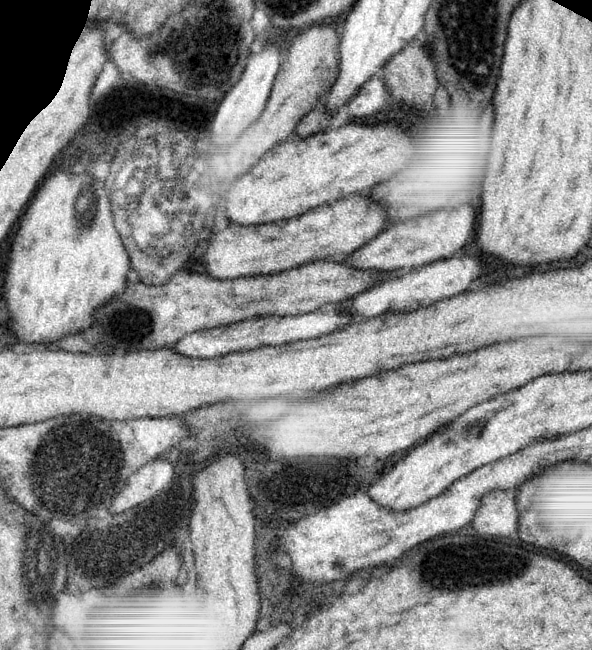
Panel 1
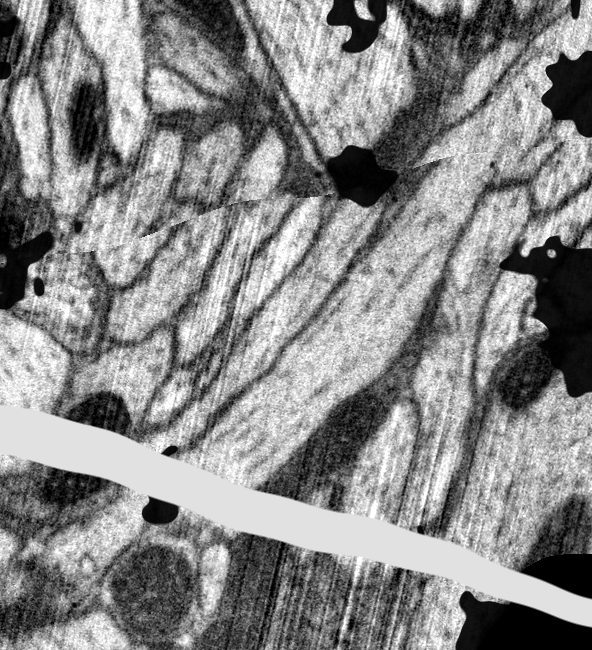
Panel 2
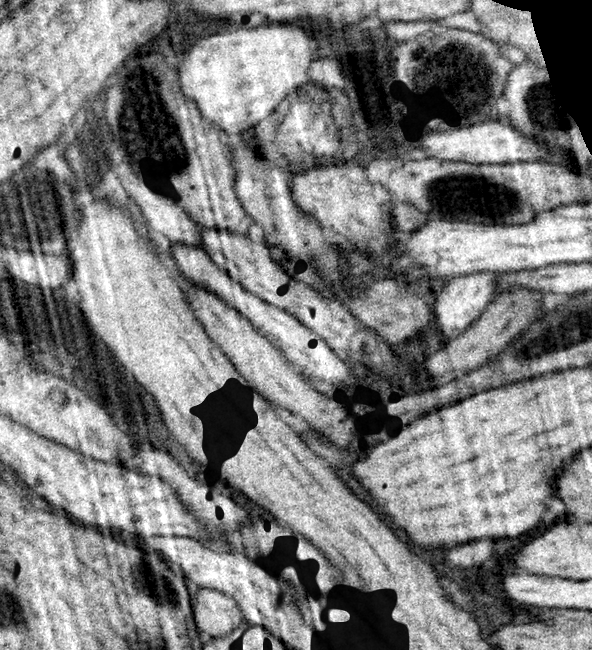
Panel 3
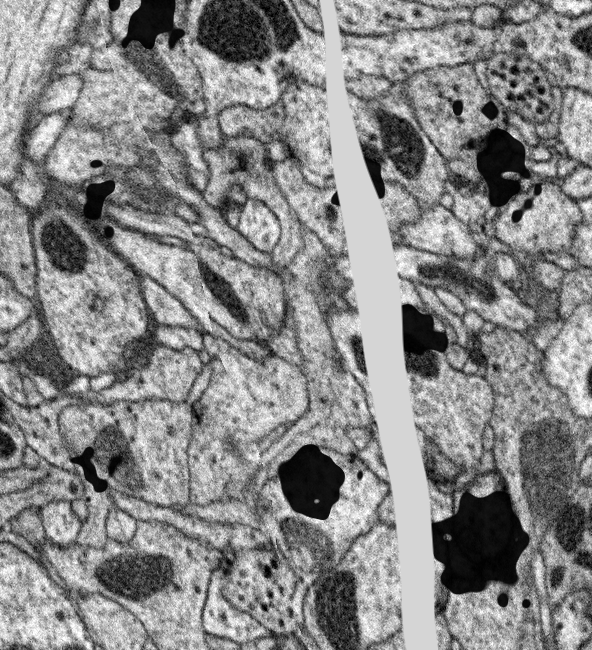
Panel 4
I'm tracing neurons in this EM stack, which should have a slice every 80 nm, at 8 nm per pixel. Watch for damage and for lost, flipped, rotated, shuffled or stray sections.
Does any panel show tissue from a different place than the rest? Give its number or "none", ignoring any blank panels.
4

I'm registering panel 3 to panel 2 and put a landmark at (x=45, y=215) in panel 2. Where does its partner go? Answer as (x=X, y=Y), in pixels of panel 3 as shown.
(x=388, y=154)

